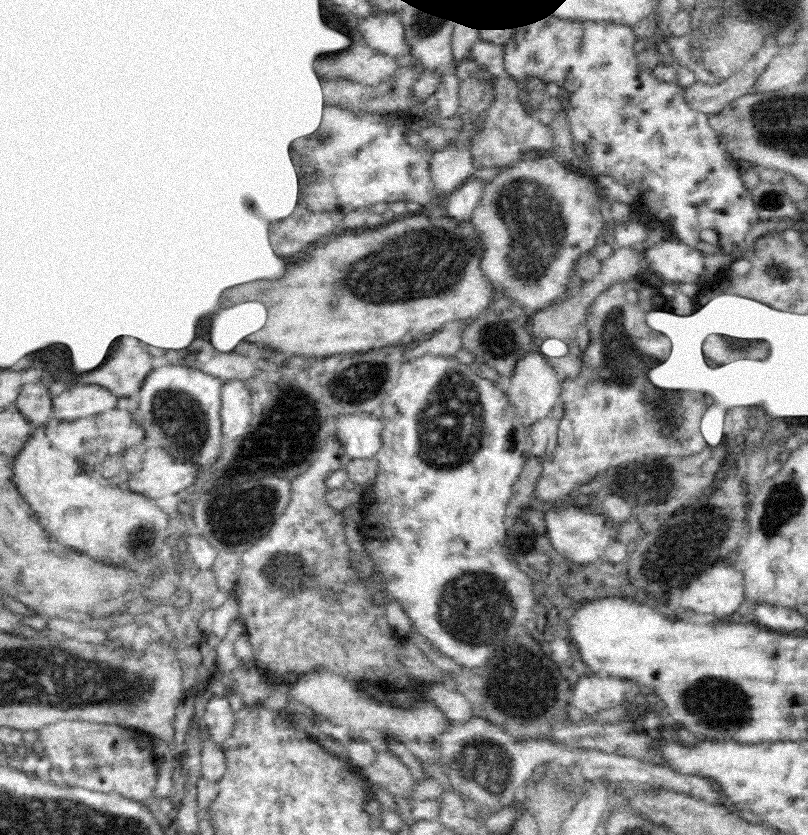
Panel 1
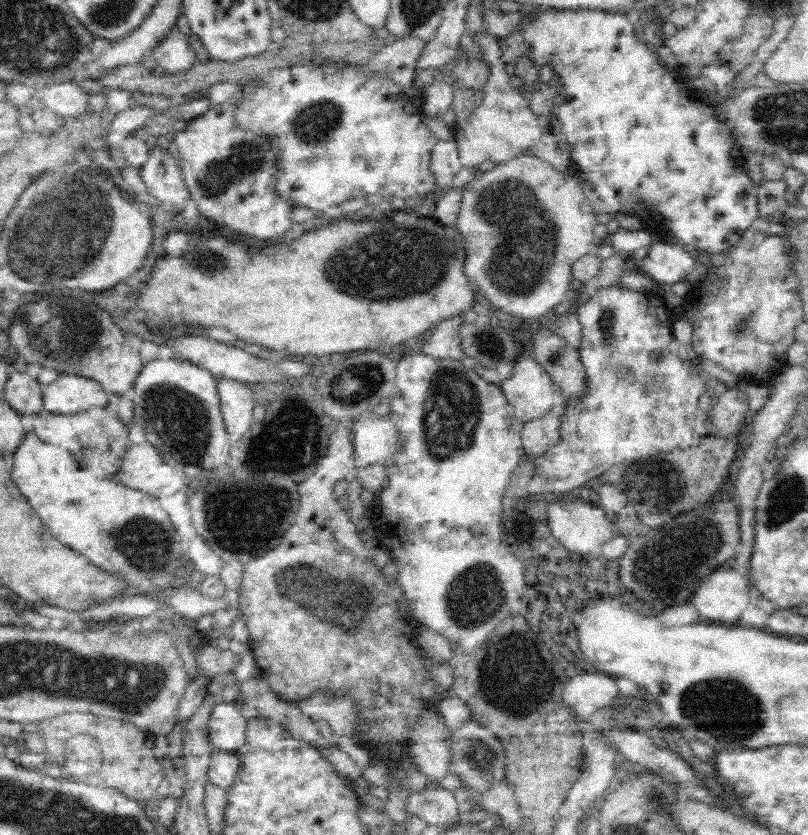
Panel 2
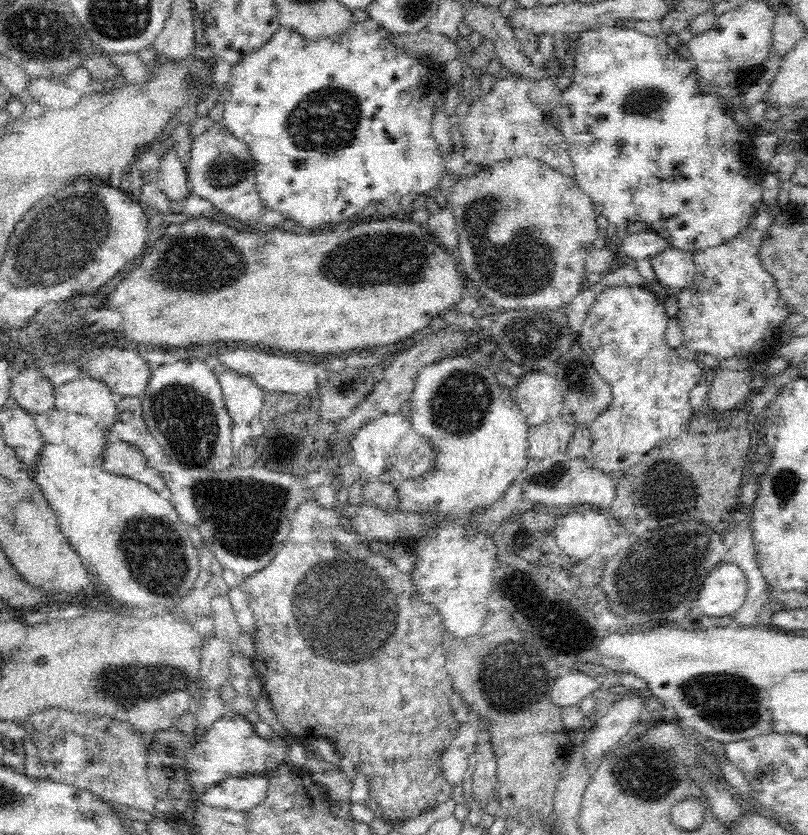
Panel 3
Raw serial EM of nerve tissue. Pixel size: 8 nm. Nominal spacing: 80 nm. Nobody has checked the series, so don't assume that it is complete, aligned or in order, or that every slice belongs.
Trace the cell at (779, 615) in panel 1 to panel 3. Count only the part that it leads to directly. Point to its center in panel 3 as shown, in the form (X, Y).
(805, 618)

